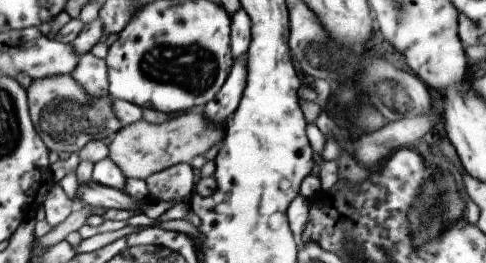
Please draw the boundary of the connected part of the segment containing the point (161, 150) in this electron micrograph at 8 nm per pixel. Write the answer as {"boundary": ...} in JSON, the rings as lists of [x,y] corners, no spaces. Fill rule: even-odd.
{"boundary":[[[203,112],[187,113],[170,116],[166,122],[148,124],[144,119],[136,120],[128,126],[123,126],[112,136],[108,148],[108,158],[120,168],[125,178],[145,180],[156,172],[174,164],[190,163],[194,156],[204,154],[214,144],[218,145],[225,133],[224,126],[214,126],[208,122]]]}

